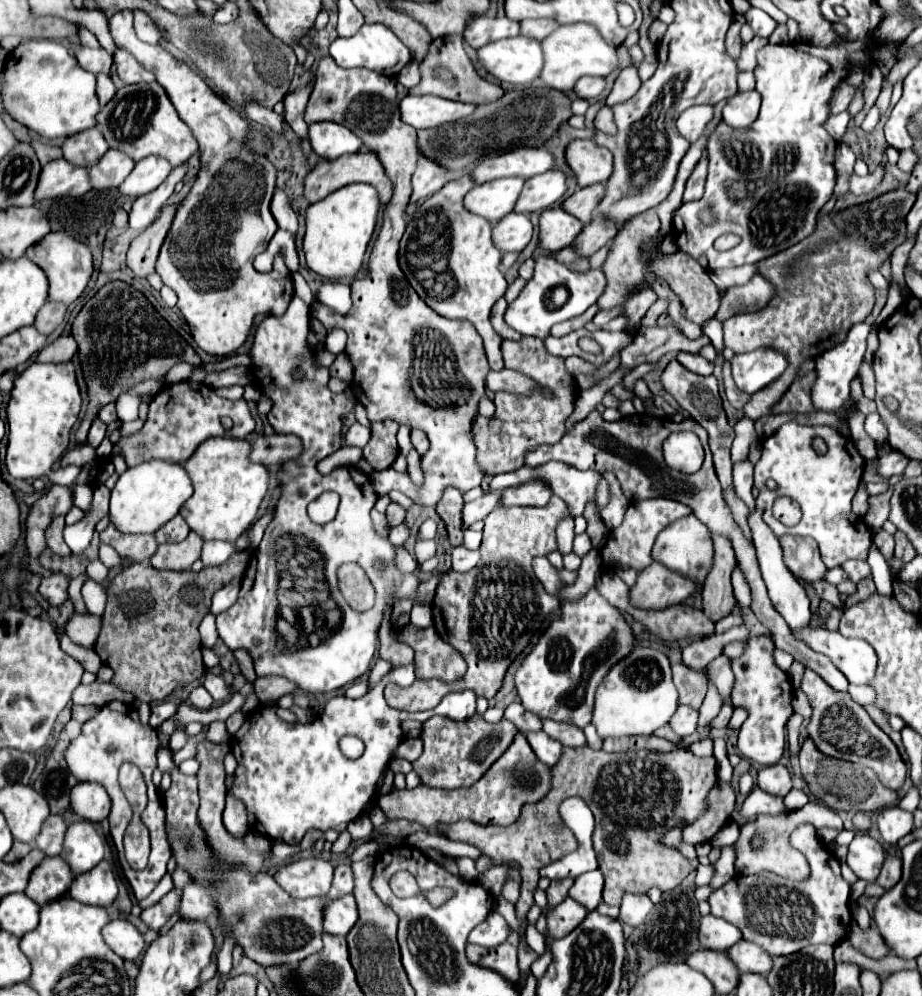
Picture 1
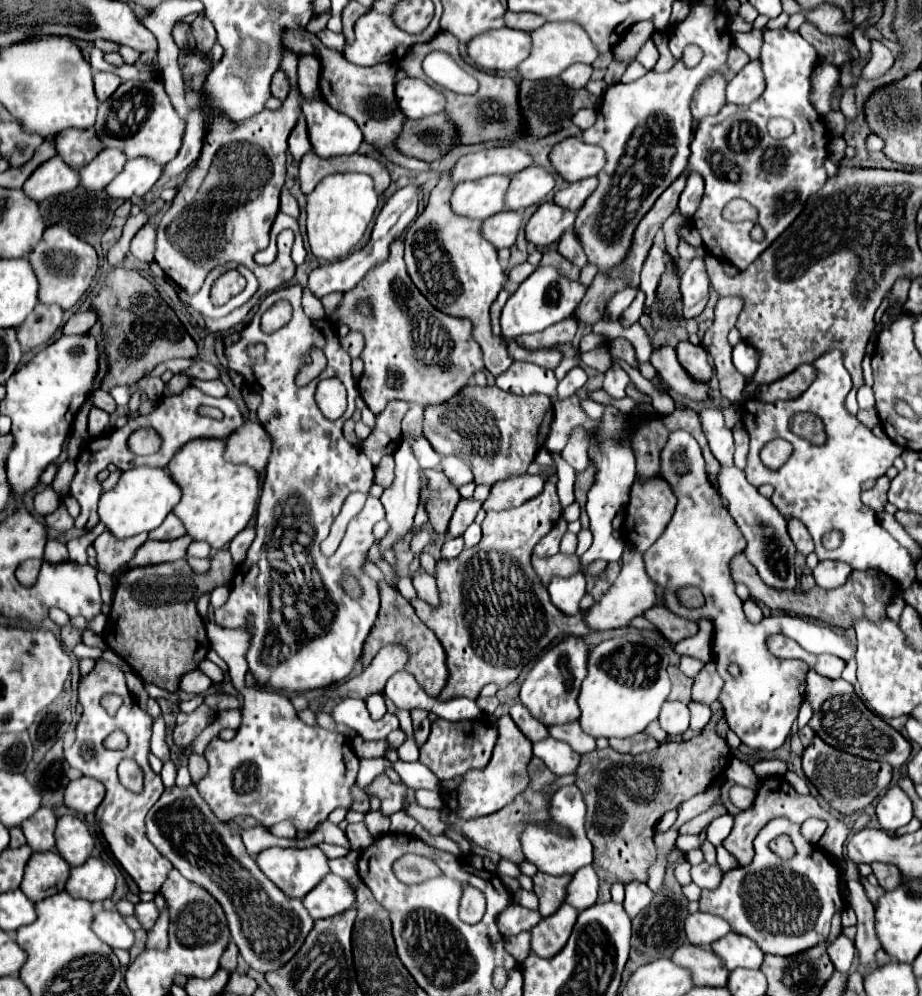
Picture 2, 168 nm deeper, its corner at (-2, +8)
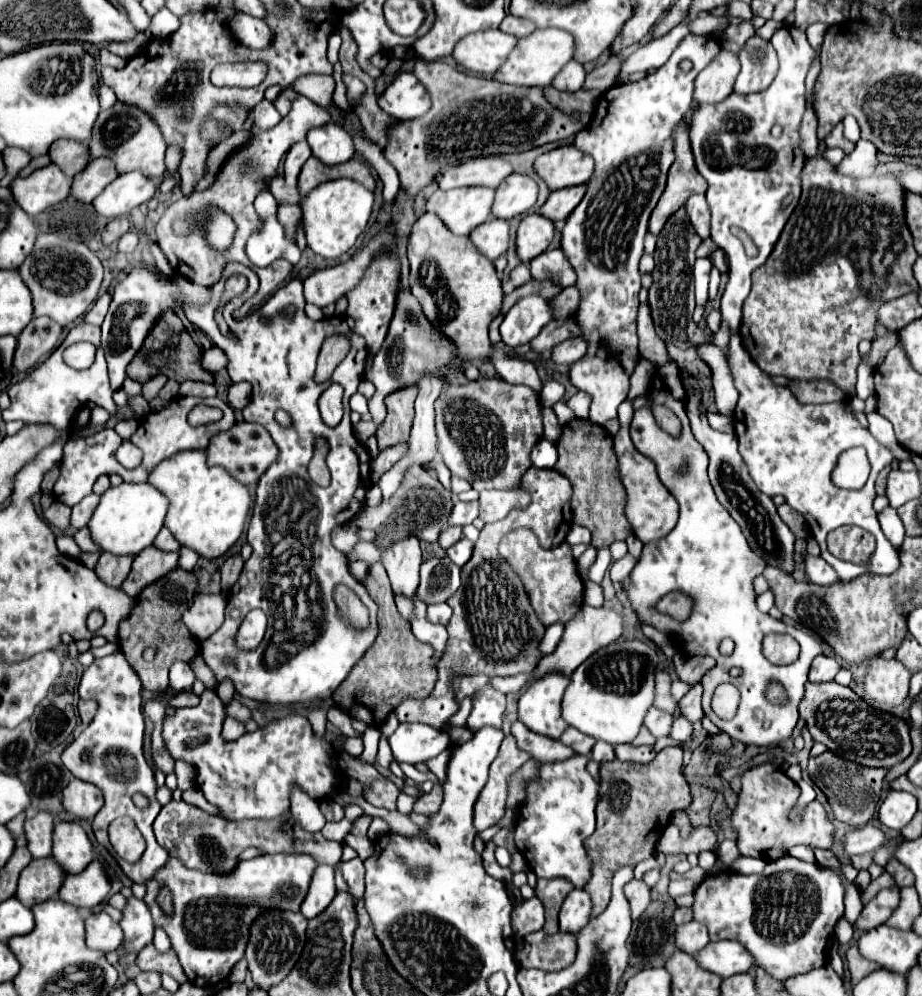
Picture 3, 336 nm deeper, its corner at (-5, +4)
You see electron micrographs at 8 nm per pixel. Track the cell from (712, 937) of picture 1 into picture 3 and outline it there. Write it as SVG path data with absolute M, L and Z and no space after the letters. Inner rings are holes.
M699 921L683 923L675 931L675 945L689 955L697 955L707 943L709 943L707 927L701 925Z

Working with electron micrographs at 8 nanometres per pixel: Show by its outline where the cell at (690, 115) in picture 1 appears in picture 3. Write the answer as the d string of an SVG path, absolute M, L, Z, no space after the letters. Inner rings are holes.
M721 51L695 79L693 101L697 105L715 105L725 101L733 93L735 79L739 75L739 59L731 51Z

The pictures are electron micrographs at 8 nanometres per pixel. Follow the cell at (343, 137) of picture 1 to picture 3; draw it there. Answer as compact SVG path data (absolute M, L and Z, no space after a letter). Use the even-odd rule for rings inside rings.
M335 123L311 129L307 133L307 143L313 155L327 165L339 165L343 161L353 159L355 155L355 145L351 135L341 125Z

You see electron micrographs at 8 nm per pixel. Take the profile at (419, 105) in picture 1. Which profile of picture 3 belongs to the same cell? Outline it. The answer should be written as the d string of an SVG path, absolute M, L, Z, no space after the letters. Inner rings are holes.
M401 73L379 97L379 105L395 119L409 121L425 115L431 109L431 97L413 73Z

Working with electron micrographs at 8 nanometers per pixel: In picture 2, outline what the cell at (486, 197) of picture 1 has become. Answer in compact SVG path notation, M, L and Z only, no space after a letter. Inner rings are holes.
M500 175L464 181L454 187L450 207L456 211L456 215L484 221L504 209L504 193L508 189L508 183L510 179Z

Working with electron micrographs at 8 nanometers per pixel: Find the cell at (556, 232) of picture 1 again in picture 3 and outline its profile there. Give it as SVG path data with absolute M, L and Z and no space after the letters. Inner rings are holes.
M541 213L523 217L517 229L517 255L523 263L529 263L533 257L543 253L555 235L555 223Z

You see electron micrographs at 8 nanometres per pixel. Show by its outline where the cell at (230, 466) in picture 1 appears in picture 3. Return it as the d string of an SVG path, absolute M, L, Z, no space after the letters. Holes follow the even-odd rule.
M181 451L165 459L149 475L149 483L167 495L171 505L165 527L179 537L183 547L191 547L201 557L217 559L241 537L253 503L251 491L227 469L207 465L207 455L203 451Z

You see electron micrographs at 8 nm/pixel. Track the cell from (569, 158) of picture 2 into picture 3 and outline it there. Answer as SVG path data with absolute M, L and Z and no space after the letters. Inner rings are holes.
M565 145L537 157L535 169L545 179L549 189L555 191L587 183L595 173L595 161L575 145Z

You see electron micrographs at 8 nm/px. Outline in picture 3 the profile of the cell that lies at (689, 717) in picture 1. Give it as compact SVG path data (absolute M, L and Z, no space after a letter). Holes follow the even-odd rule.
M651 709L647 713L647 719L645 719L645 727L655 735L655 737L667 737L671 733L671 727L673 727L673 715L671 713L665 713L661 709Z

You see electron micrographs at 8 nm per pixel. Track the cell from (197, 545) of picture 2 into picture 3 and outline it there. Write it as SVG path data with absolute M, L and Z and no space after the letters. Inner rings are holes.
M183 547L179 553L181 553L181 559L179 559L179 567L187 569L187 571L193 571L195 563L199 561L199 555L197 555L193 549L189 549L189 547Z

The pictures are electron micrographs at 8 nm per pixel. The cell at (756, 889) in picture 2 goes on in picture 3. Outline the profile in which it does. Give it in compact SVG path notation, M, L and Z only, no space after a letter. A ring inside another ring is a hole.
M783 857L765 865L759 875L741 875L733 871L723 871L719 875L705 877L705 881L695 889L693 913L695 921L709 929L711 941L735 939L755 955L757 965L765 967L775 979L789 979L823 967L827 963L827 947L833 939L835 923L843 915L843 885L837 875L817 863L807 863L797 857Z

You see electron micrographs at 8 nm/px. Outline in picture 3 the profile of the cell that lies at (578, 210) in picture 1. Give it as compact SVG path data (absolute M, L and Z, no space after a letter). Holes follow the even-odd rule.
M575 185L575 187L567 187L567 189L557 189L549 195L547 203L541 209L541 215L551 217L555 223L557 221L565 221L567 215L571 215L571 211L579 205L579 201L583 199L583 195L587 193L587 185Z

